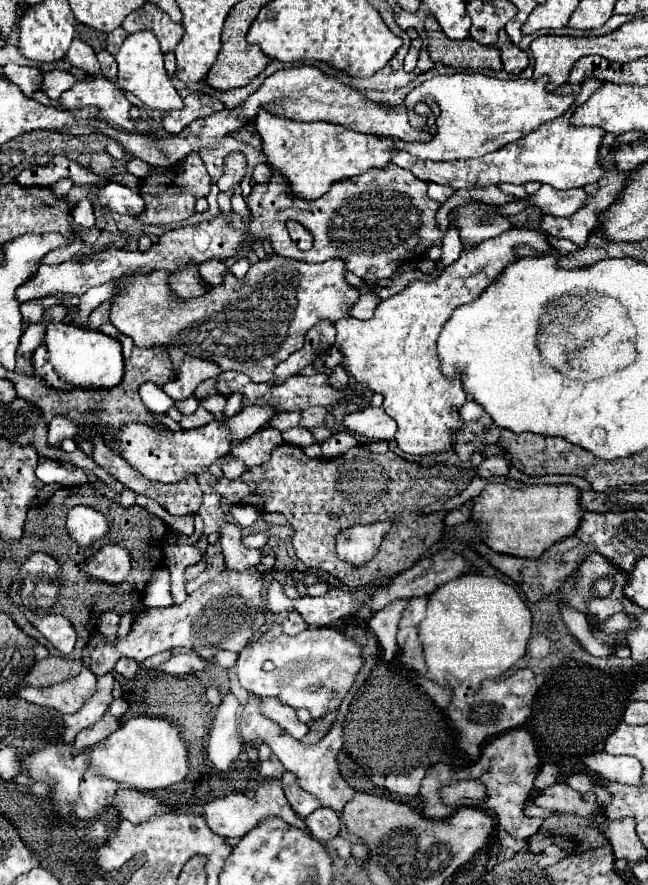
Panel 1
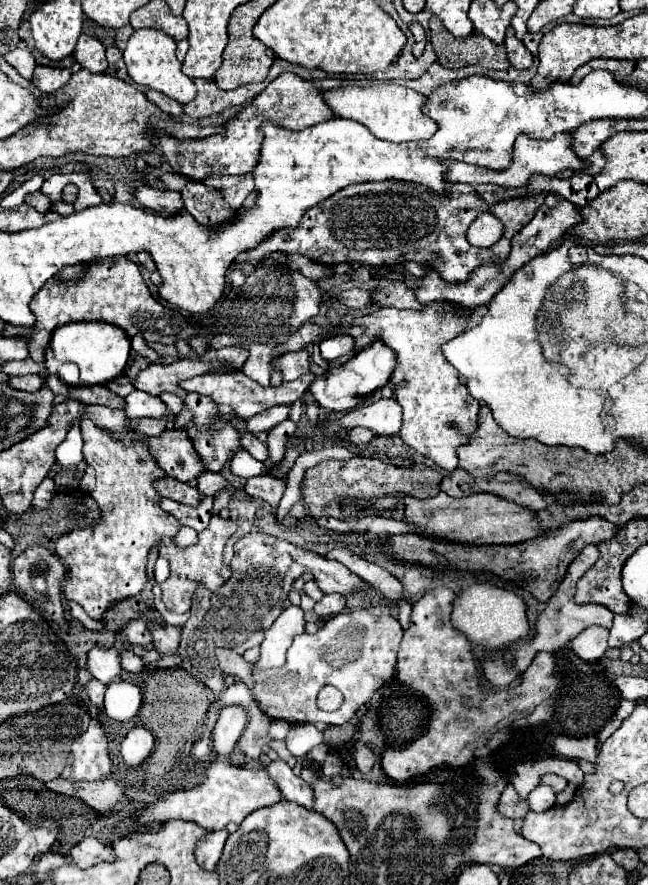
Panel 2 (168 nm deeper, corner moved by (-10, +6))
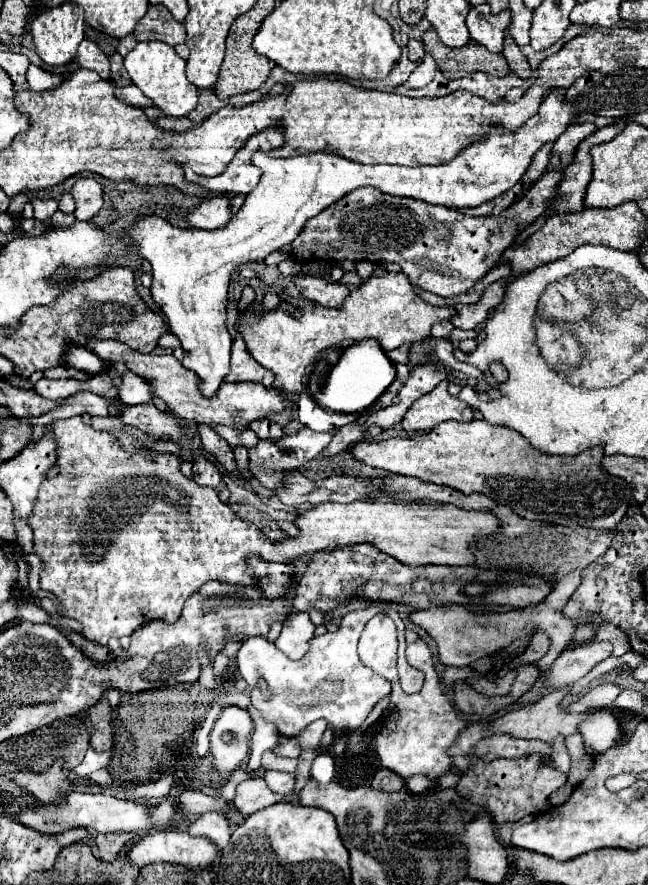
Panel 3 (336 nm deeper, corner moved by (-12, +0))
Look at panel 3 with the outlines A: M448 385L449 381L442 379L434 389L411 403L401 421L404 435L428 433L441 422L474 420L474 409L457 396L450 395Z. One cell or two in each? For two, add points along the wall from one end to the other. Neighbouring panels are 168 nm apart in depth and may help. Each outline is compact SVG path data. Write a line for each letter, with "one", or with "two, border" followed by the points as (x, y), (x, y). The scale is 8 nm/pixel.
A: one

